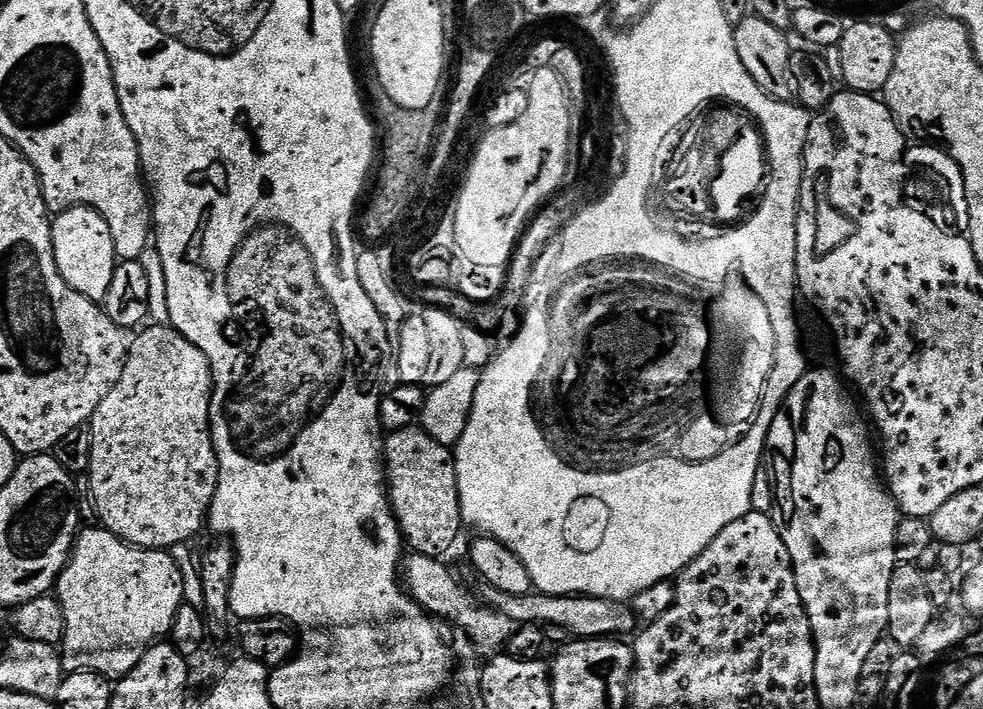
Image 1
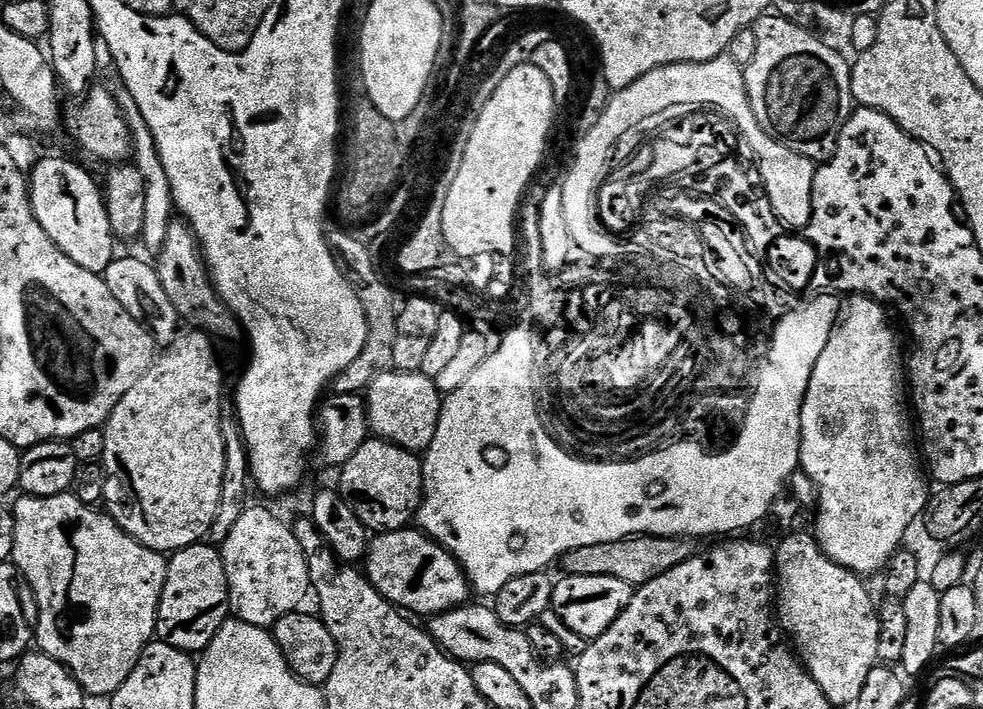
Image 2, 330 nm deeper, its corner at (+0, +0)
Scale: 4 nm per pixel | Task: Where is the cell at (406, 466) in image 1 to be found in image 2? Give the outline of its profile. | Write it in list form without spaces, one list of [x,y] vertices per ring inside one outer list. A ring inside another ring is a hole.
[[[370,438],[356,451],[354,458],[339,469],[338,476],[340,497],[373,533],[406,528],[417,519],[420,503],[424,500],[424,465],[421,457],[409,448]]]

